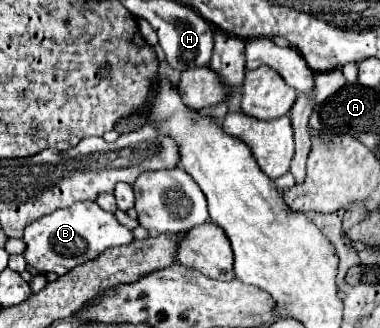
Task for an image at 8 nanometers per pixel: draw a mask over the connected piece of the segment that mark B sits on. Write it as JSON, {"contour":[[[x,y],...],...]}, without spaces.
{"contour":[[[90,200],[72,204],[58,212],[48,214],[48,216],[42,216],[34,224],[30,224],[22,236],[22,240],[26,244],[26,252],[24,252],[26,262],[32,268],[36,268],[40,274],[56,272],[58,276],[66,274],[68,270],[72,270],[74,266],[78,266],[86,260],[96,258],[106,248],[130,244],[132,238],[134,238],[132,232],[128,228],[124,228],[114,218],[114,214],[104,212],[96,202],[90,202]]]}

